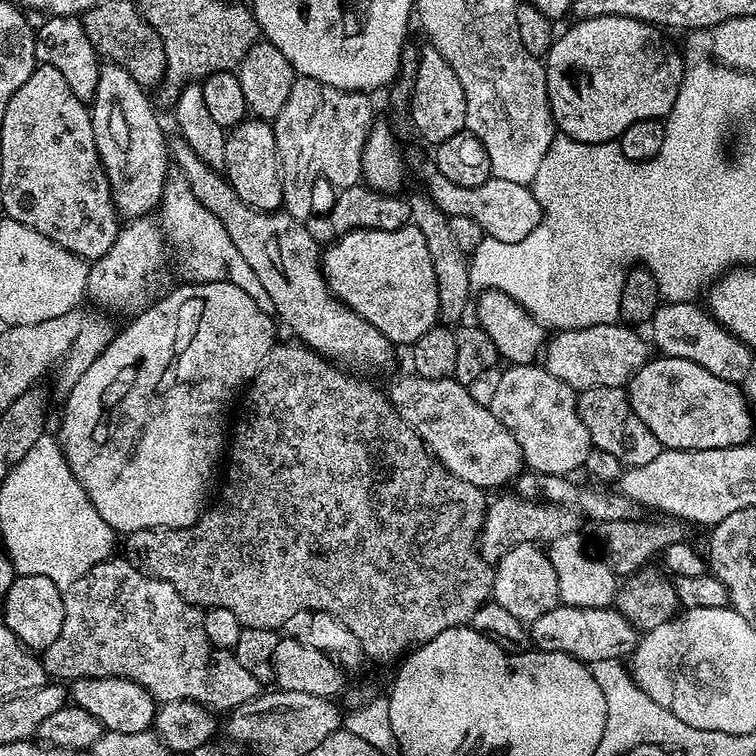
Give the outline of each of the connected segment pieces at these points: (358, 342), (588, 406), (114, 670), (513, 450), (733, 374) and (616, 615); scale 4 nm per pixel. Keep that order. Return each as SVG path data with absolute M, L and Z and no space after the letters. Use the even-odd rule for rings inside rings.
M178 134L168 140L168 151L173 165L178 167L179 175L194 190L194 198L206 206L226 226L226 234L230 234L230 242L238 246L238 254L246 258L250 270L258 274L258 282L262 282L262 290L270 294L270 302L274 302L274 313L279 323L293 332L299 343L323 354L328 358L338 356L353 360L356 364L369 364L372 368L384 368L392 360L394 345L387 340L366 318L354 314L344 303L332 295L328 281L322 271L322 248L314 238L310 238L310 230L303 220L296 220L286 211L259 212L244 204L234 194L227 179L217 169L206 166L194 150Z
M594 386L577 395L576 405L582 426L586 426L592 439L592 447L606 450L606 454L614 454L625 469L646 466L646 462L658 458L662 450L658 438L654 438L650 426L646 426L646 422L634 414L634 406L630 406L630 398L624 388Z
M116 556L91 567L63 593L62 631L42 654L44 671L51 679L71 682L82 677L124 677L138 682L157 701L190 700L223 712L261 693L261 684L239 665L235 653L215 649L206 638L203 611L186 602L170 583L146 575L126 558Z
M415 374L400 376L386 395L397 414L422 438L429 452L443 468L450 470L462 482L485 490L511 485L525 467L524 455L510 430L498 422L491 407L474 402L467 387L450 380L431 380Z
M672 301L661 303L658 311L650 322L653 345L661 355L676 358L685 358L710 371L715 377L722 378L731 384L743 383L754 366L753 351L745 347L732 332L728 332L715 319L695 301L674 303Z
M557 605L529 625L529 641L537 651L566 653L587 664L629 657L639 640L638 630L615 607Z

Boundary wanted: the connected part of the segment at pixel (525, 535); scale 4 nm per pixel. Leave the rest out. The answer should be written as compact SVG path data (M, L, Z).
M517 494L500 496L488 505L488 512L484 515L484 525L480 531L478 547L481 556L489 562L500 560L514 546L519 544L538 544L547 546L554 543L565 534L580 532L582 516L574 508L558 504L545 503L541 499L524 499Z

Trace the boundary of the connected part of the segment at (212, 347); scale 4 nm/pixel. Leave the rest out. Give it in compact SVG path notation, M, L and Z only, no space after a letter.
M184 282L181 285L181 288L166 293L157 304L149 303L121 332L119 329L106 346L104 353L94 362L94 366L90 366L90 370L86 370L86 374L78 378L74 390L70 390L70 394L63 401L64 417L60 420L60 433L58 433L60 449L64 451L64 457L74 478L78 478L90 502L94 502L94 510L102 514L102 522L110 525L113 533L116 534L120 532L127 534L147 528L185 528L194 523L199 516L204 515L206 505L209 503L208 487L212 484L212 475L215 474L219 464L221 467L222 457L226 452L226 437L230 432L228 411L231 410L236 395L238 400L241 393L256 377L258 370L267 360L272 345L278 340L277 321L269 313L258 310L254 298L238 290L238 286L230 286L230 282L202 282L201 284Z

